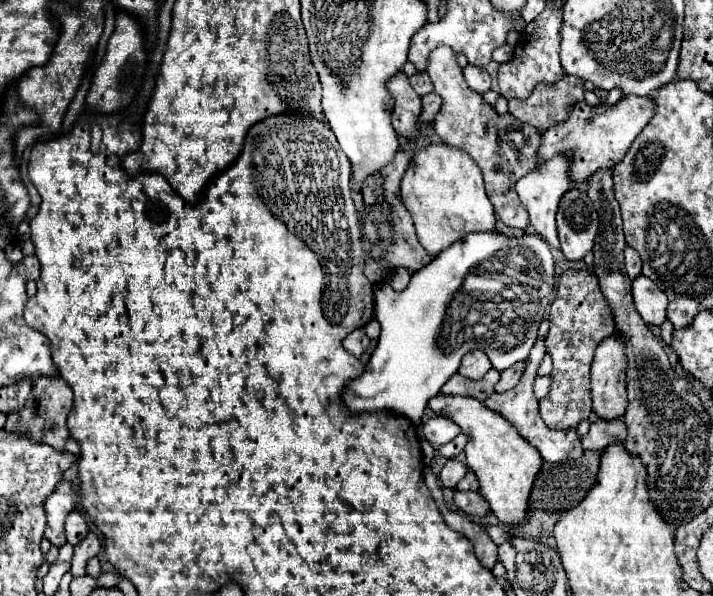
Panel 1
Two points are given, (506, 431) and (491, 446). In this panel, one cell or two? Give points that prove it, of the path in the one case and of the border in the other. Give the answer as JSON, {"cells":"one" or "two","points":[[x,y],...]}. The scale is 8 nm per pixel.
{"cells":"one","points":[[493,433]]}

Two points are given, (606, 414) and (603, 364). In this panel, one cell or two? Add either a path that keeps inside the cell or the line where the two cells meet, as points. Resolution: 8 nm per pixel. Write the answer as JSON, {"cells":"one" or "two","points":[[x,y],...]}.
{"cells":"one","points":[[612,386]]}

